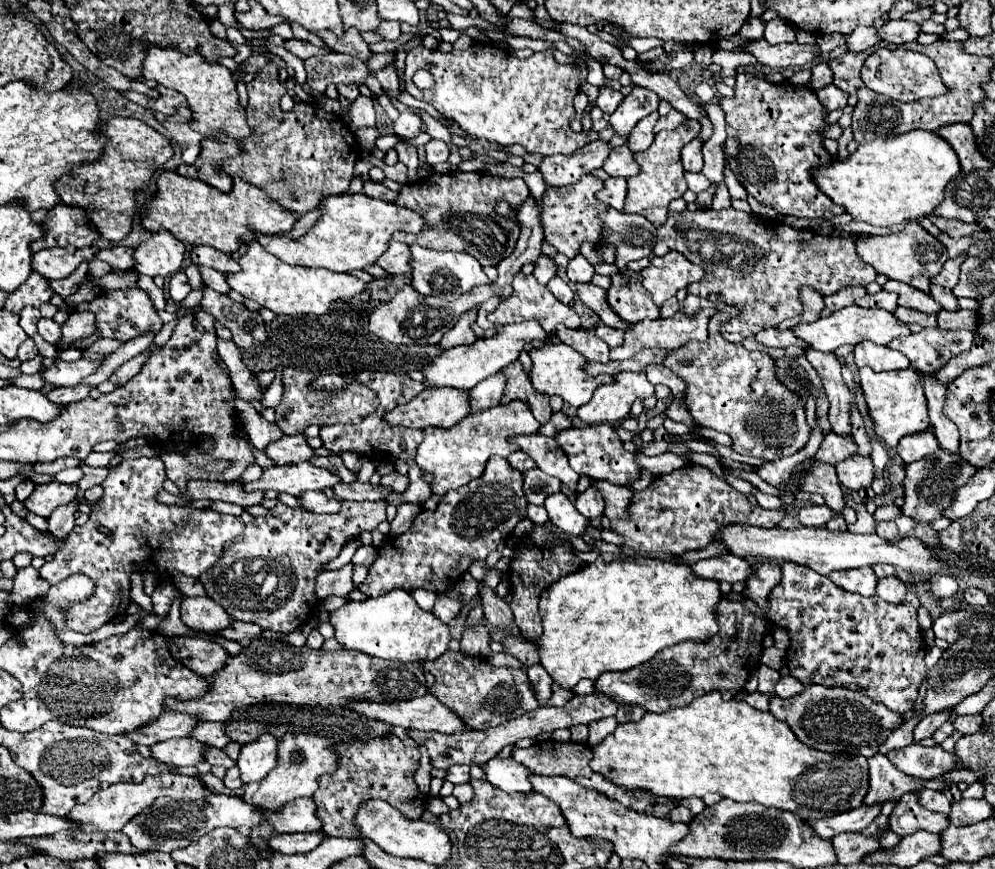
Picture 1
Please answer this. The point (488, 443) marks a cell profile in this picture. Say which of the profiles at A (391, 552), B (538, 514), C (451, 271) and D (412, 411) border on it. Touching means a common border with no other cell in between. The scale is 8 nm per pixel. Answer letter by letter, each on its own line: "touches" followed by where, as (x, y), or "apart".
A: touches (478, 476)
B: apart
C: apart
D: touches (452, 426)

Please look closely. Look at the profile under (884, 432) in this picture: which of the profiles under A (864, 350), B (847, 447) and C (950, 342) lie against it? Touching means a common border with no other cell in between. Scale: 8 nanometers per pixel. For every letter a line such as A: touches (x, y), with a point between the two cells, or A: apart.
A: touches (884, 370)
B: apart
C: touches (916, 370)

